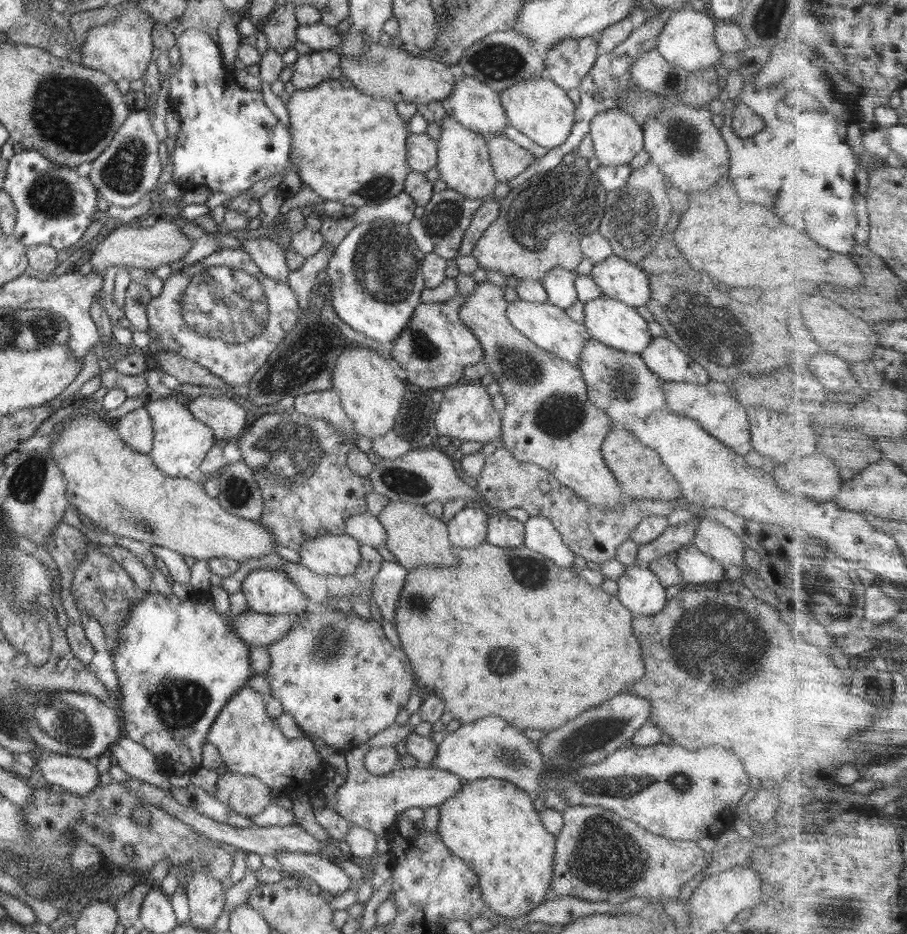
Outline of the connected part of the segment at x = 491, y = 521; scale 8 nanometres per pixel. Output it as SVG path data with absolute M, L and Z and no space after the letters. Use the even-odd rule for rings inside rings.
M506 514L487 518L486 542L500 548L518 548L525 541L523 522L510 518Z

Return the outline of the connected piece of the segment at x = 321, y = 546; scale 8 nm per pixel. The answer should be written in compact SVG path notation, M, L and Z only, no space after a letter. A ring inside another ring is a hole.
M346 534L317 536L298 549L299 564L318 575L354 575L362 559L361 545Z

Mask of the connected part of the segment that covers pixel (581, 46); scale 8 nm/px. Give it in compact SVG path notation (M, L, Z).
M597 37L562 39L559 43L556 43L552 48L546 50L544 56L547 78L550 78L566 92L574 88L578 89L583 78L595 65L597 56L600 53L598 43Z

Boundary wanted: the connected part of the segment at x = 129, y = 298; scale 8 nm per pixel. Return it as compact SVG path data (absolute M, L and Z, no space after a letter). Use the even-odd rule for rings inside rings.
M132 279L125 293L125 304L123 311L126 320L137 331L147 331L149 328L149 318L147 317L147 306L152 296L150 291L142 284Z

